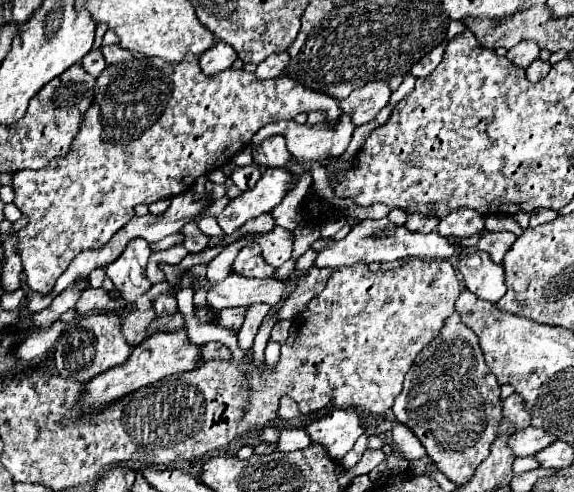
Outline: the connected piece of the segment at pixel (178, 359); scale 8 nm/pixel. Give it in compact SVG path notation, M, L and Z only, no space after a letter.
M181 328L177 332L155 332L147 336L137 348L133 348L129 360L125 364L119 364L117 368L109 368L101 376L95 376L89 384L85 384L85 394L81 398L83 410L95 410L103 404L115 402L129 392L135 392L141 386L153 384L165 376L171 376L175 372L185 372L201 366L201 346L191 344L187 338L187 330Z

